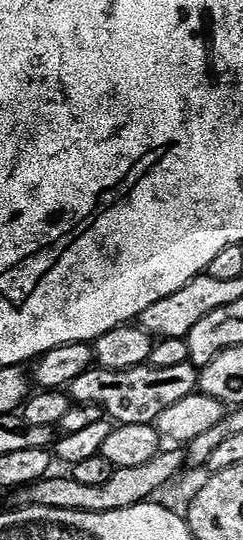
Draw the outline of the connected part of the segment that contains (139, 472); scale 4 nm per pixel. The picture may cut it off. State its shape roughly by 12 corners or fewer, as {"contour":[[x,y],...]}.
{"contour":[[181,448],[115,469],[104,487],[47,475],[29,504],[107,513],[145,505],[188,461]]}

